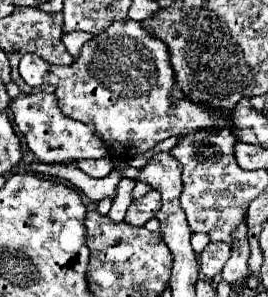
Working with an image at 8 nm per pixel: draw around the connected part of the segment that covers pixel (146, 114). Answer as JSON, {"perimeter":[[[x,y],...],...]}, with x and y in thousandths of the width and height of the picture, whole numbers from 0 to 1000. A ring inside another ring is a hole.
{"perimeter":[[[478,57],[455,64],[455,71],[418,77],[418,91],[403,91],[403,104],[381,104],[373,118],[358,118],[351,131],[336,131],[336,138],[306,158],[299,192],[284,192],[276,212],[254,219],[254,226],[231,226],[231,219],[187,219],[187,212],[172,212],[164,199],[149,199],[142,185],[119,185],[119,178],[90,185],[90,192],[75,199],[75,259],[82,259],[112,293],[119,293],[119,286],[157,286],[157,279],[201,279],[201,286],[216,293],[216,300],[209,300],[209,320],[216,320],[216,354],[224,354],[231,380],[254,387],[254,394],[269,394],[269,401],[291,401],[291,407],[306,407],[306,414],[343,414],[343,421],[358,428],[358,455],[388,475],[388,488],[396,488],[410,529],[433,529],[433,535],[455,535],[455,542],[485,542],[500,522],[515,522],[515,515],[545,515],[545,508],[575,502],[575,495],[582,495],[597,475],[612,475],[619,461],[701,455],[701,448],[716,455],[716,448],[731,448],[731,441],[806,448],[806,441],[828,441],[836,428],[858,428],[866,448],[881,441],[881,421],[866,414],[866,387],[851,387],[851,401],[858,401],[858,414],[851,414],[851,407],[828,394],[828,380],[821,380],[813,367],[769,367],[769,360],[746,360],[746,354],[731,354],[731,347],[709,347],[701,333],[679,333],[679,340],[657,340],[657,347],[634,340],[634,313],[642,313],[642,293],[649,293],[649,239],[642,239],[642,219],[634,219],[627,158],[619,158],[612,145],[597,145],[597,131],[575,131],[552,104],[537,104],[530,77],[493,71],[493,64],[478,64]]]}

